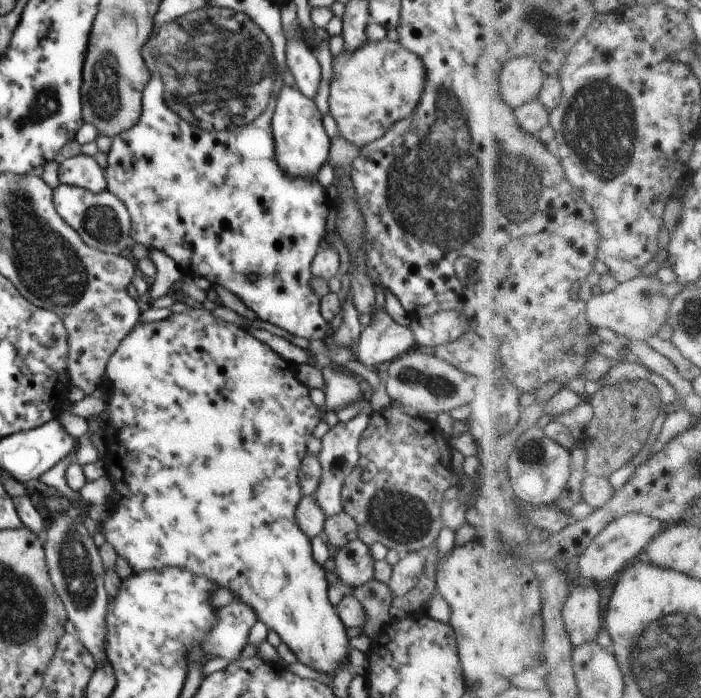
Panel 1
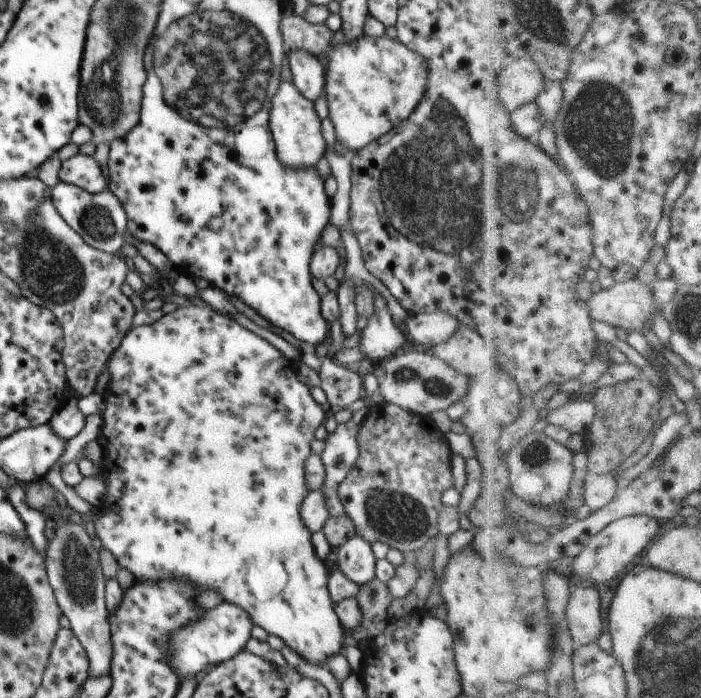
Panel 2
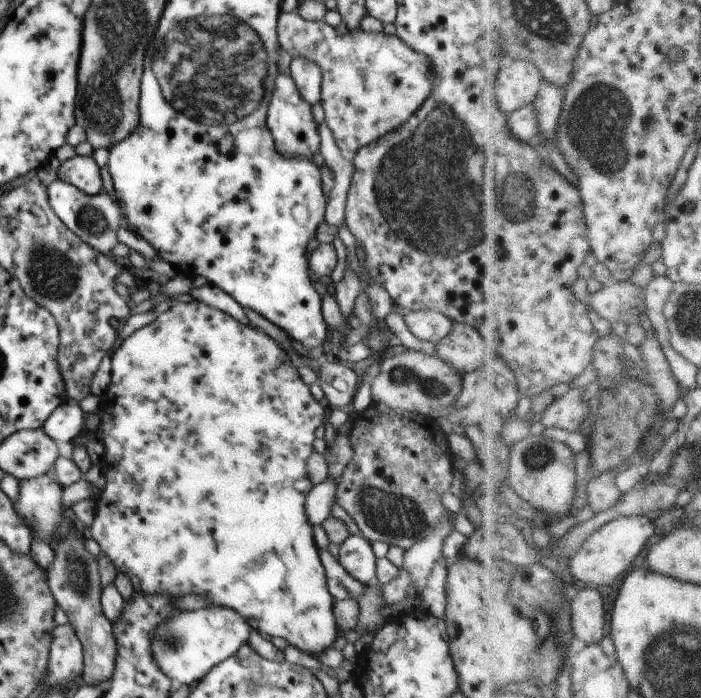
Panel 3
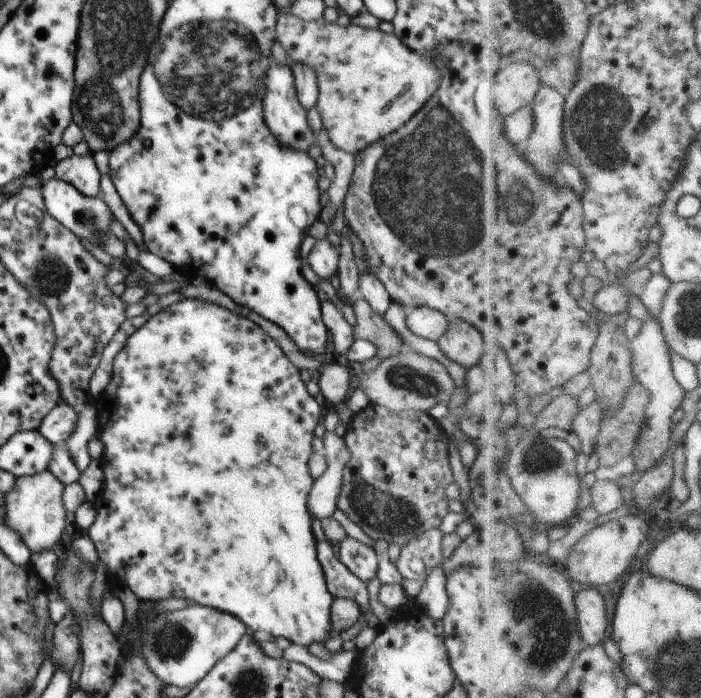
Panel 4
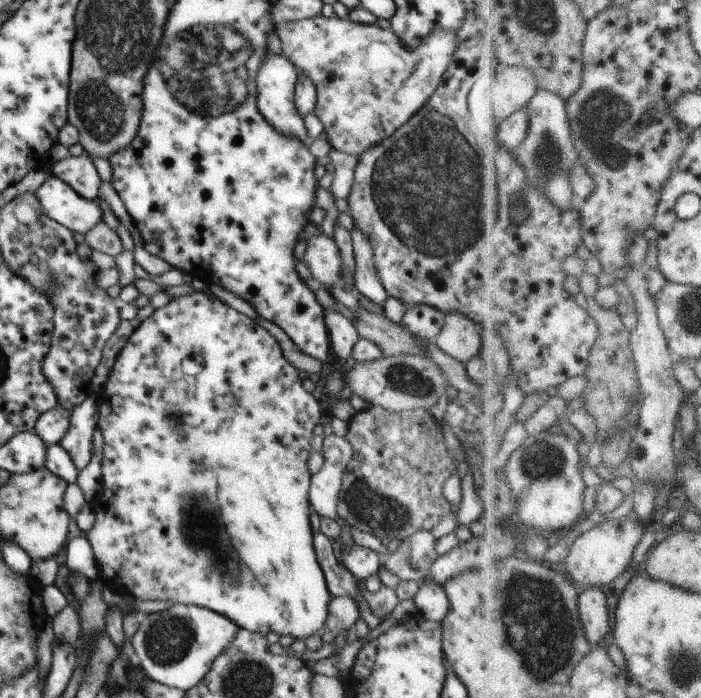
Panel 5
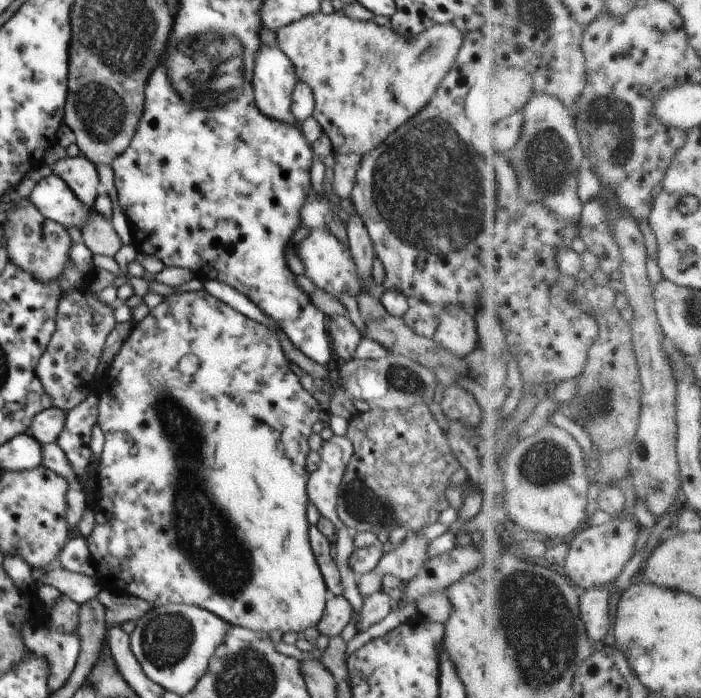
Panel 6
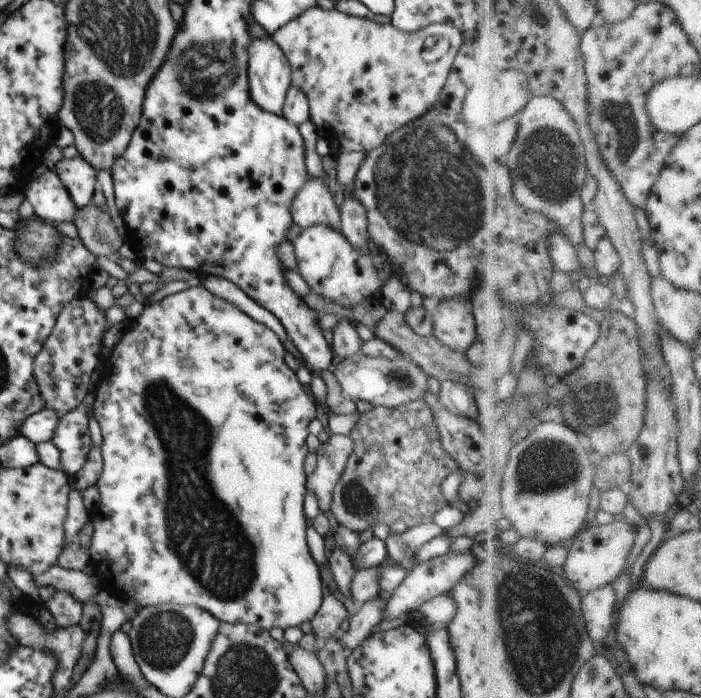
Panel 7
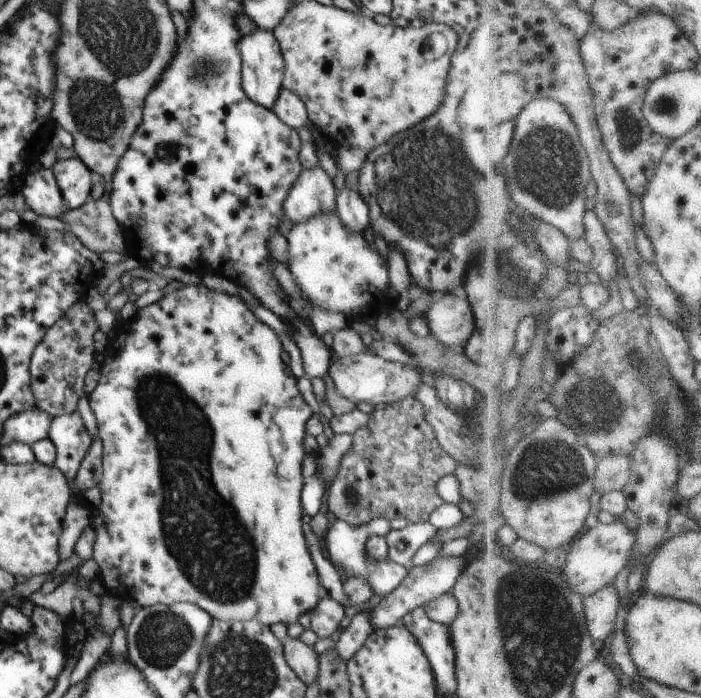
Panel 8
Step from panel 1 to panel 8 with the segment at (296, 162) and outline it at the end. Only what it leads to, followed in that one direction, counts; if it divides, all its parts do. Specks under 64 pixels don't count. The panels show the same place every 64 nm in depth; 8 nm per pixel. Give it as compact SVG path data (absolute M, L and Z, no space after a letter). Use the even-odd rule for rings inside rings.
M257 27L252 34L242 36L236 44L240 52L240 74L242 74L242 90L254 103L260 104L263 108L272 111L274 102L278 100L284 78L284 58L280 46L270 30L262 30Z

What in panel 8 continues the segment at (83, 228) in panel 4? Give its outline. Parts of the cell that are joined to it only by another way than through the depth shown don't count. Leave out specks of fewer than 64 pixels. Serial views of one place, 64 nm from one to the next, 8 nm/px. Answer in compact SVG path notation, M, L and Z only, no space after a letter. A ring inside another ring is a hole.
M43 167L34 174L28 174L20 192L28 209L32 209L36 215L60 219L67 210L52 169L46 170Z

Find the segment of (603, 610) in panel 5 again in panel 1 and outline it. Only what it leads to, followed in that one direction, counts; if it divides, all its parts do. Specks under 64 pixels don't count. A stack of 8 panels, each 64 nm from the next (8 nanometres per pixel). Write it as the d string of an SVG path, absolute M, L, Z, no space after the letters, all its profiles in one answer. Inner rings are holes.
M576 586L563 610L568 634L576 647L593 643L604 628L604 616L600 606L602 594L598 588Z

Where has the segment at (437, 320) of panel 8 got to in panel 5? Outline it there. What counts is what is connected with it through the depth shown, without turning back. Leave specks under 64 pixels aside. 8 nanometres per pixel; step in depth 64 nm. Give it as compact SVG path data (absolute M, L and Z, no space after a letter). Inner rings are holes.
M448 313L434 342L449 357L469 366L469 361L480 354L481 331L478 324L472 322L468 316Z

